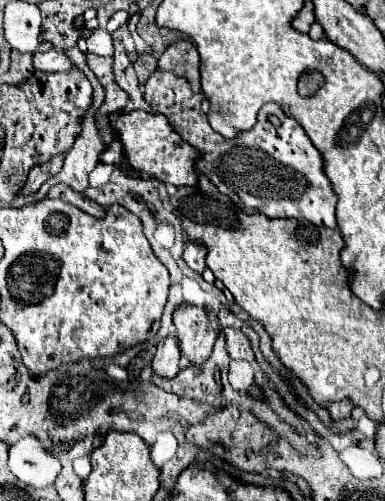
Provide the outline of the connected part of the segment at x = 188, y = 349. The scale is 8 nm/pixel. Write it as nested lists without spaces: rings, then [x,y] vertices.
[[[180,304],[174,310],[174,326],[178,332],[182,356],[186,356],[190,364],[204,364],[216,340],[216,330],[208,320],[206,310],[190,304]]]

